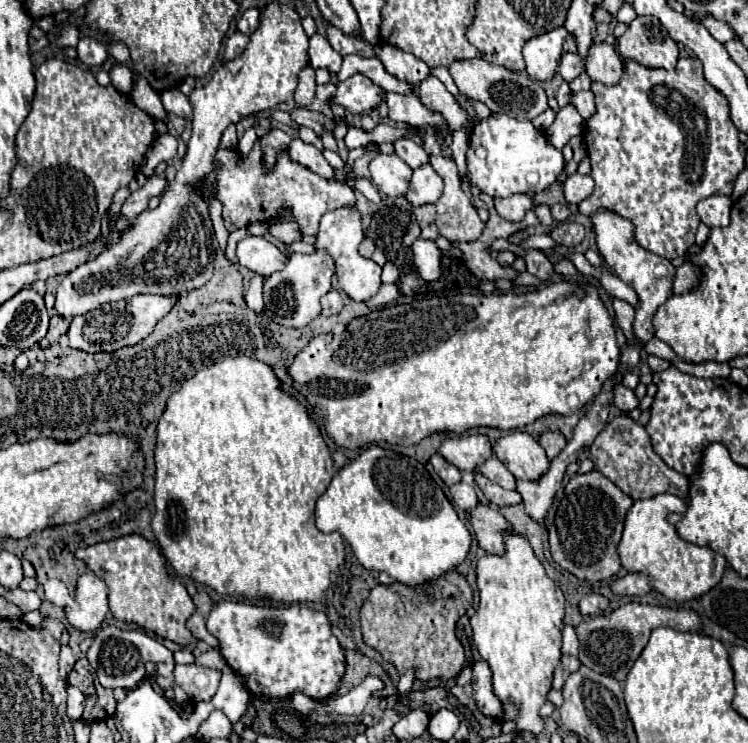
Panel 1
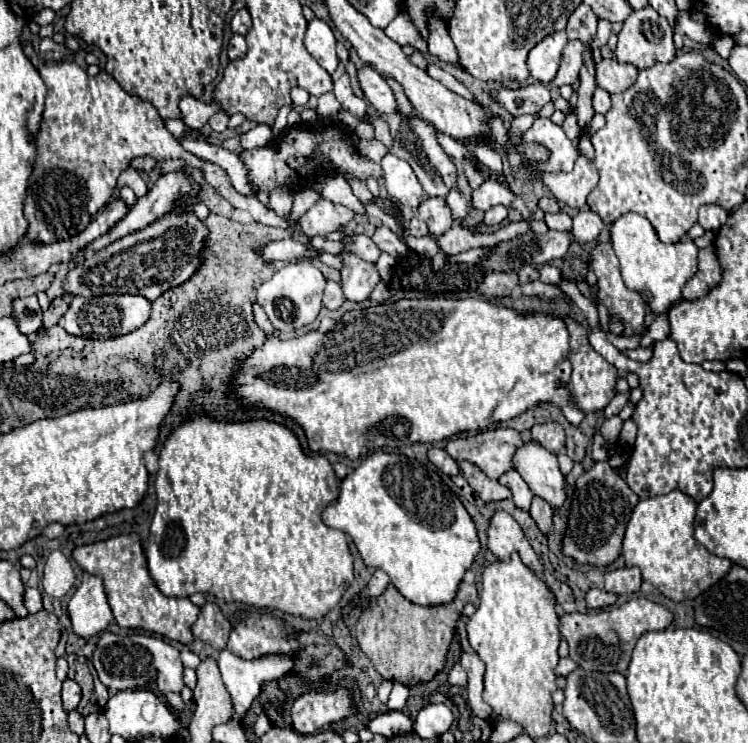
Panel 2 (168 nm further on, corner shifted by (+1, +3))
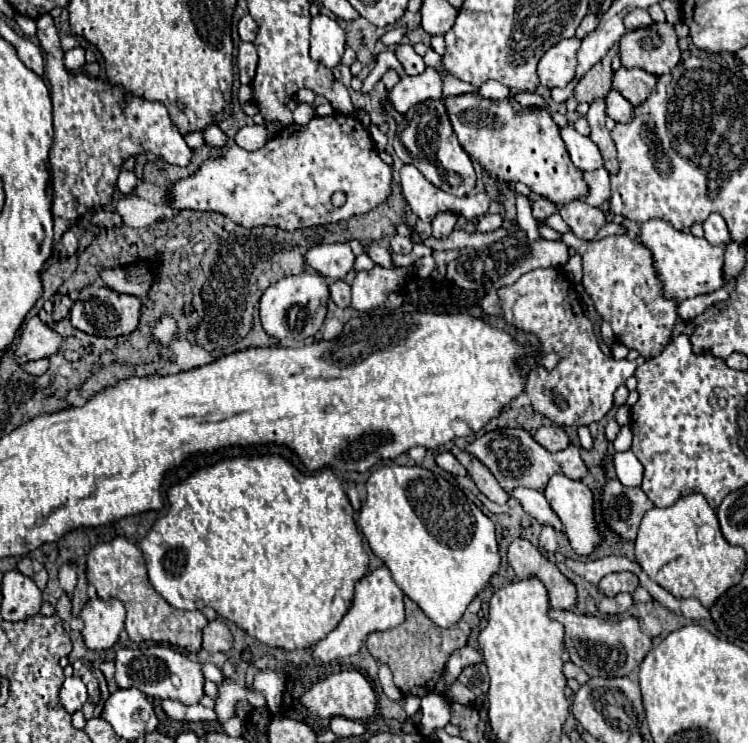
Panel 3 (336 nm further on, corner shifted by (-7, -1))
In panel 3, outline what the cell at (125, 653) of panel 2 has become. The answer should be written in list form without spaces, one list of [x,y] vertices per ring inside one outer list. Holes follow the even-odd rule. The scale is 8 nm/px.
[[[152,645],[144,649],[118,649],[114,679],[118,687],[138,687],[144,695],[154,699],[174,699],[184,705],[196,705],[204,697],[202,663],[190,661],[186,655],[164,645]]]

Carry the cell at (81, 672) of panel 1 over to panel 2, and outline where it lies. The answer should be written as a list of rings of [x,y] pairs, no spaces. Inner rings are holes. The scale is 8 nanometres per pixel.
[[[72,653],[72,655],[68,655],[66,659],[68,659],[68,663],[70,663],[68,677],[82,687],[82,701],[80,701],[78,711],[84,713],[82,709],[86,707],[86,703],[88,703],[88,699],[90,699],[90,695],[92,695],[92,675],[90,675],[90,671],[88,671],[88,665],[86,665],[86,659],[84,659],[84,657],[78,657],[76,653]]]

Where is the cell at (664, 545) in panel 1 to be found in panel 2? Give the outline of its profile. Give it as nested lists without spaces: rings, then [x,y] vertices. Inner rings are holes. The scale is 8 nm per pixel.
[[[672,491],[668,495],[638,501],[626,525],[622,543],[626,567],[640,567],[642,579],[652,583],[664,597],[672,601],[696,599],[704,589],[720,581],[732,565],[728,559],[708,553],[706,547],[692,537],[694,513],[694,499],[682,491]]]

